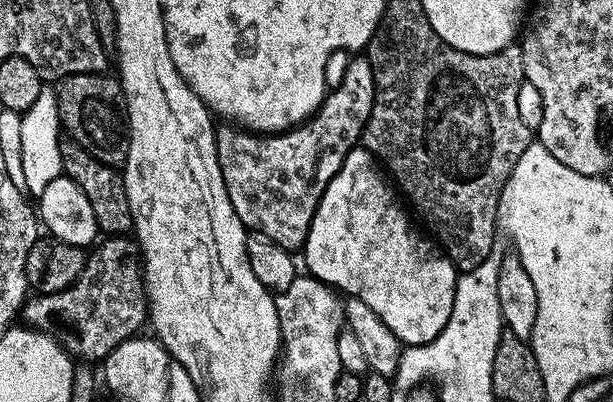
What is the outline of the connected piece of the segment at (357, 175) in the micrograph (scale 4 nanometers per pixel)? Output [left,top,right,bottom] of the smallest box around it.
[301,146,457,345]

